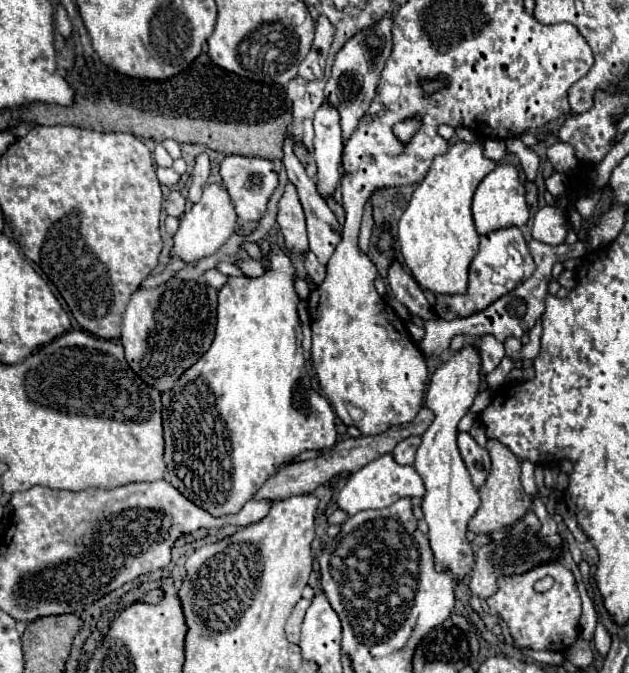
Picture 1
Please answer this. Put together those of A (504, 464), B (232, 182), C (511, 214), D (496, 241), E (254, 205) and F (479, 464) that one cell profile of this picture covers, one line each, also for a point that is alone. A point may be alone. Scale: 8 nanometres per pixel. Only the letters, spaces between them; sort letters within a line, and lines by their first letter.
A
B E
C
D
F

